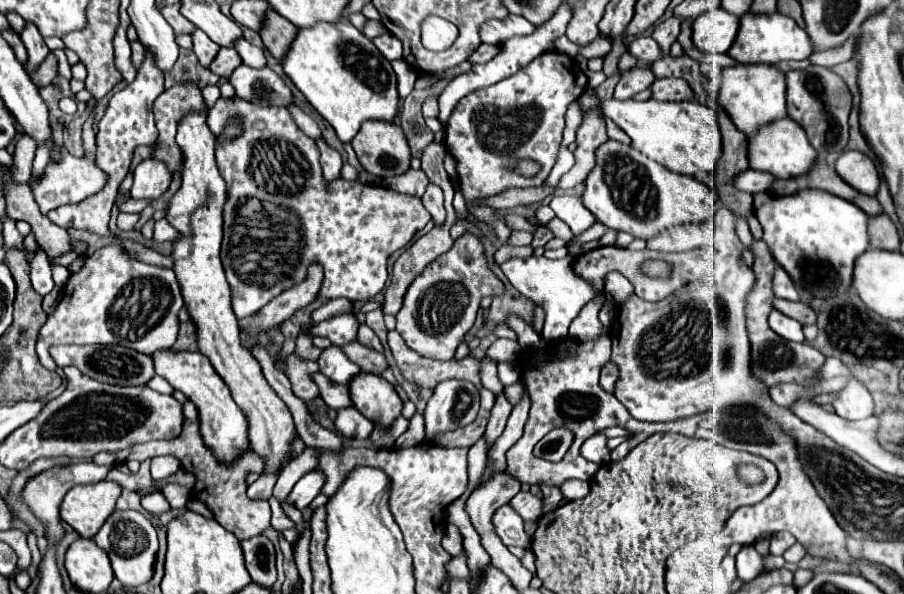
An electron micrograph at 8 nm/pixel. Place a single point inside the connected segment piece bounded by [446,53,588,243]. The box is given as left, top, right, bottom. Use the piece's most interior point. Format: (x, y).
(521, 117)

